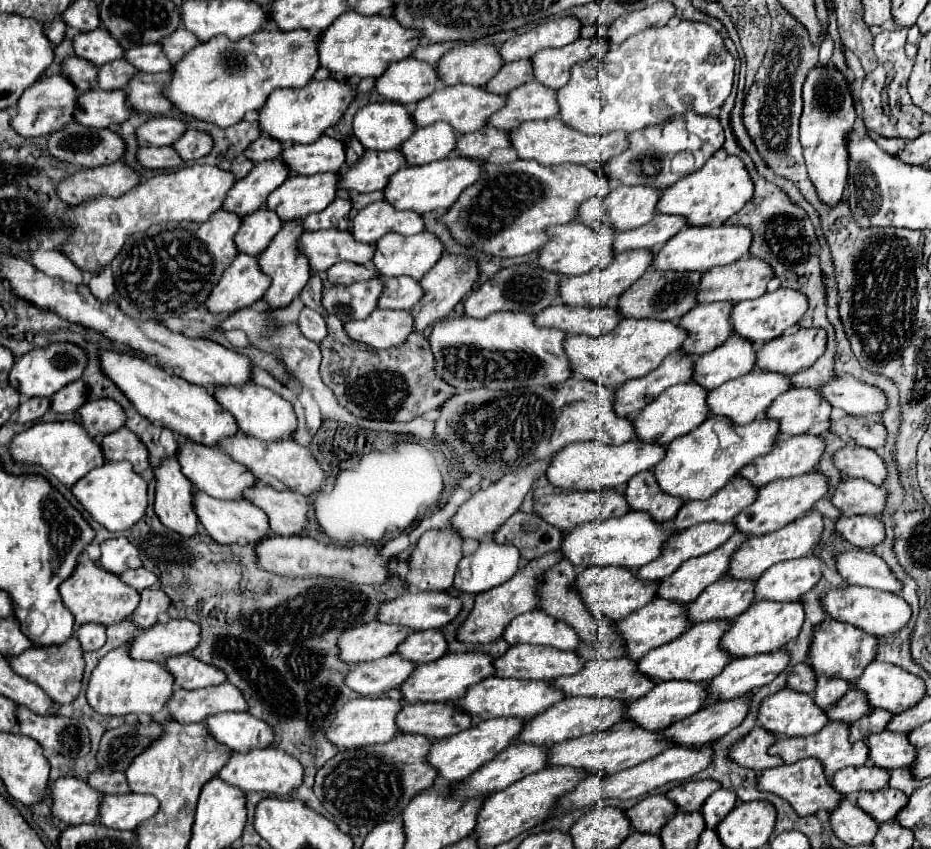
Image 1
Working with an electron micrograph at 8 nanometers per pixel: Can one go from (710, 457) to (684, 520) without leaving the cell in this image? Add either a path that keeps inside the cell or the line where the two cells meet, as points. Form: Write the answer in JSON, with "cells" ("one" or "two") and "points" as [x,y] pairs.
{"cells":"two","points":[[682,502],[708,499],[717,491],[720,491],[721,487],[728,484],[730,480],[733,480],[733,477],[737,476]]}

